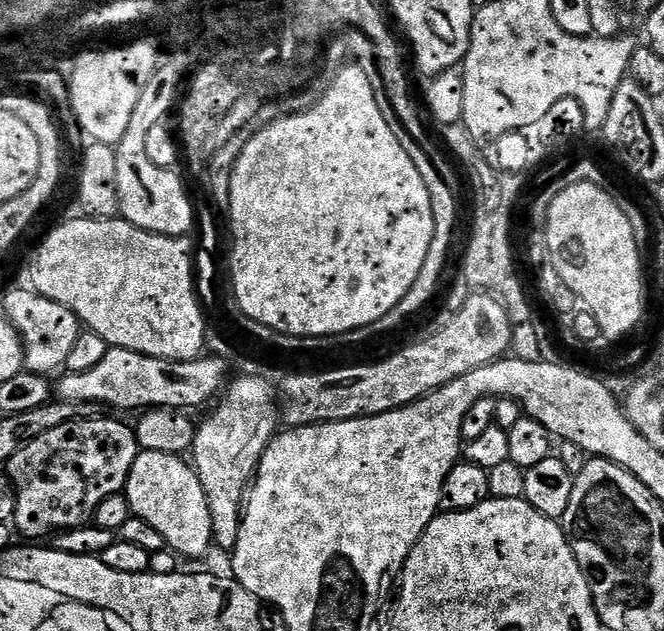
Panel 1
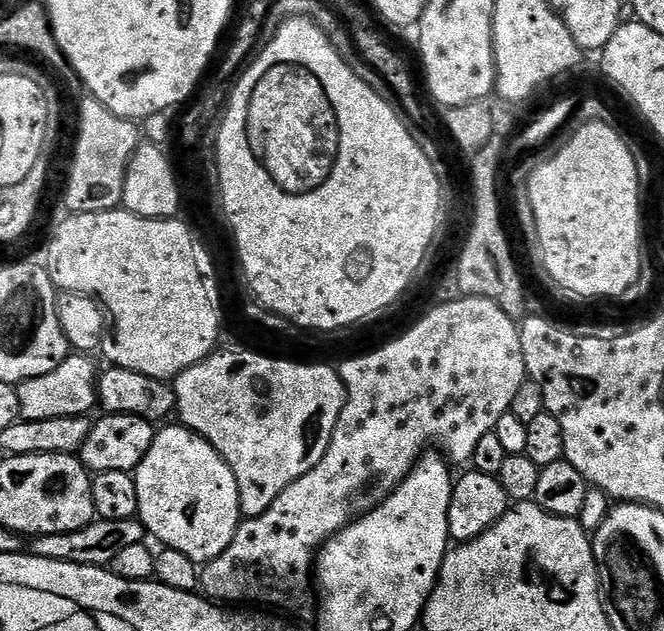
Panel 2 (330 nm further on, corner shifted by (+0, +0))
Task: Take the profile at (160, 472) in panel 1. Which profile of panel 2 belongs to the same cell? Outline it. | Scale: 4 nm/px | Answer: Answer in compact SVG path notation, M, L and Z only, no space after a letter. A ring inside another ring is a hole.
M161 427L156 433L150 450L142 458L135 470L138 486L138 519L144 525L147 535L152 536L166 548L179 550L197 564L203 566L209 560L218 558L226 546L234 538L238 526L242 523L240 499L238 498L238 482L234 482L234 470L226 466L226 462L197 432L189 428Z

